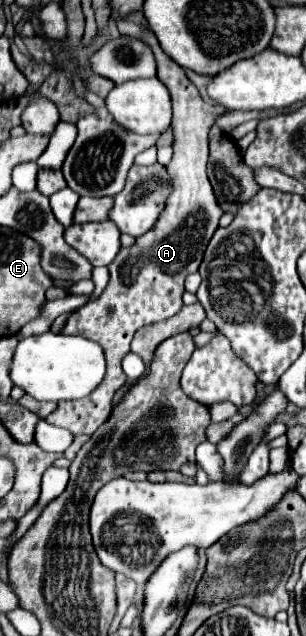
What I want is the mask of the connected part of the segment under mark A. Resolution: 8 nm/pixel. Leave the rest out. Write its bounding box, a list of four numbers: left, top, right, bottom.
[47,20,225,436]

